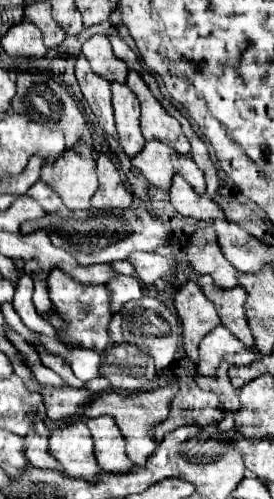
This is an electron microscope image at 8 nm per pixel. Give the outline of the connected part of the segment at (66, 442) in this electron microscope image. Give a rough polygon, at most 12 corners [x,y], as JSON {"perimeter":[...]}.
{"perimeter":[[86,423],[50,431],[68,477],[96,483],[102,471]]}

